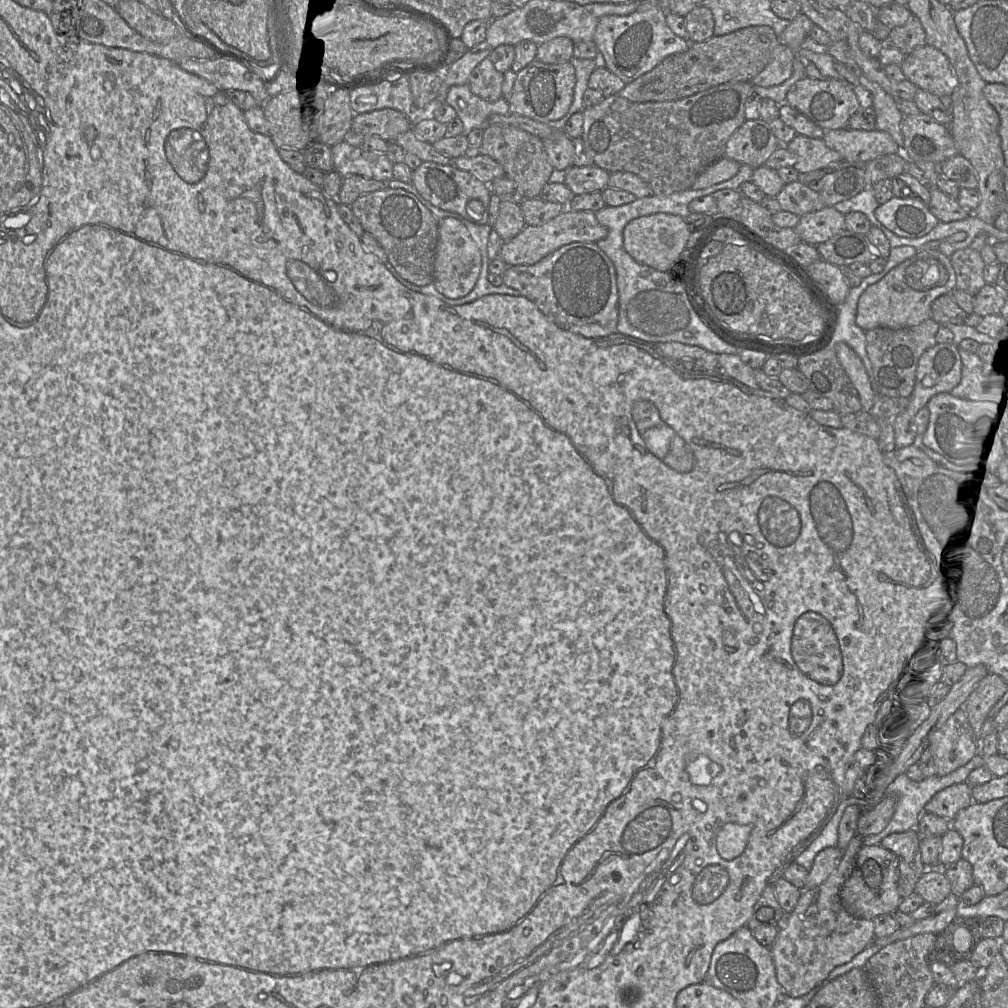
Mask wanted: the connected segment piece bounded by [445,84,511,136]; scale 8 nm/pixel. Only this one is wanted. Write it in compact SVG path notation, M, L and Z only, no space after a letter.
M468 84L450 87L445 103L456 111L457 117L463 124L462 135L465 136L473 129L485 129L489 125L488 118L493 114L511 114L508 101L505 98L488 102L475 95Z

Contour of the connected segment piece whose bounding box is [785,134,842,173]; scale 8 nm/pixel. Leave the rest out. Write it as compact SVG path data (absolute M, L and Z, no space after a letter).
M797 134L785 146L796 157L794 168L798 173L823 169L831 163L842 160L841 155L830 149L823 139L809 138Z

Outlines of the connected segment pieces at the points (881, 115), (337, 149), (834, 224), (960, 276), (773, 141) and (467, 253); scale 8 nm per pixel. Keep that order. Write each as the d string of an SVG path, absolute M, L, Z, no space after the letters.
M863 73L859 74L859 84L869 90L872 95L872 109L876 116L875 129L889 133L901 147L902 152L903 135L901 122L904 115L899 110L896 100L878 83L871 81Z
M342 141L331 147L334 170L343 178L359 175L368 179L391 181L393 165L385 153L355 147Z
M832 206L800 217L794 228L802 242L818 245L832 238L844 229L845 215Z
M970 248L957 250L951 255L950 261L956 275L957 289L963 290L968 294L974 296L980 291L983 286L986 285L986 282L983 278L983 269L986 264L981 258L981 255L978 251Z
M762 119L746 120L729 138L725 157L758 168L779 147L779 141Z
M451 217L440 220L433 280L436 289L451 299L466 296L475 287L481 266L481 252L465 225Z

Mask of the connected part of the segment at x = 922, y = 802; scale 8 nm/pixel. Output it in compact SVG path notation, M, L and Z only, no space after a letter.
M962 766L955 771L951 772L945 776L933 775L931 777L926 777L923 781L920 782L912 782L907 779L907 775L905 779L902 779L898 784L896 784L889 795L889 797L893 800L894 803L894 815L883 830L879 833L863 837L863 846L871 846L880 844L881 840L886 836L892 833L900 833L905 832L911 829L916 829L919 823L920 817L924 813L925 805L931 800L931 798L941 790L953 785L959 784L967 781L968 775L973 771L971 768L965 768Z

